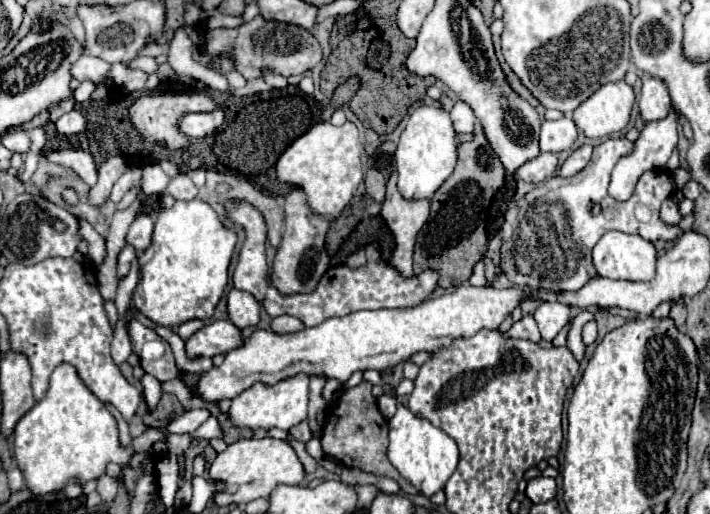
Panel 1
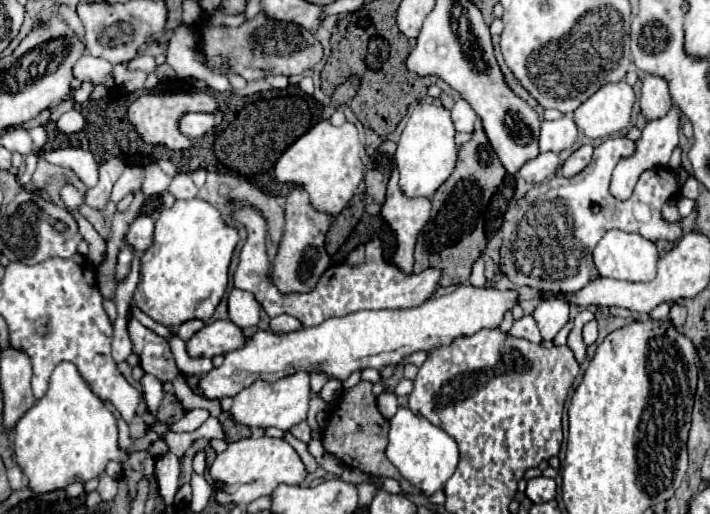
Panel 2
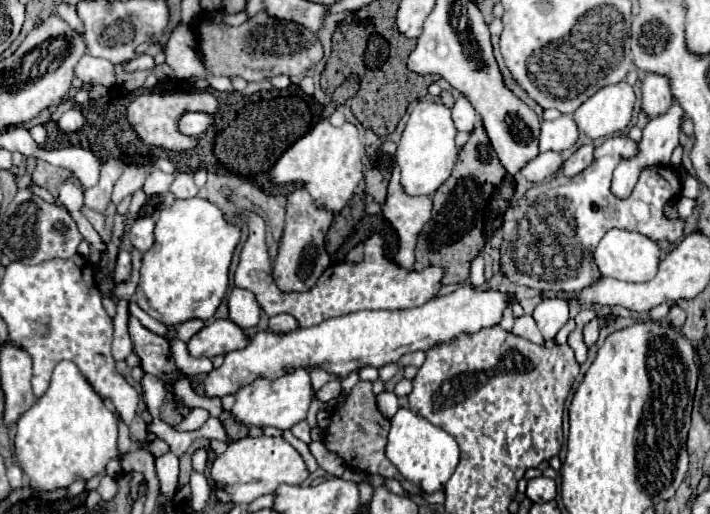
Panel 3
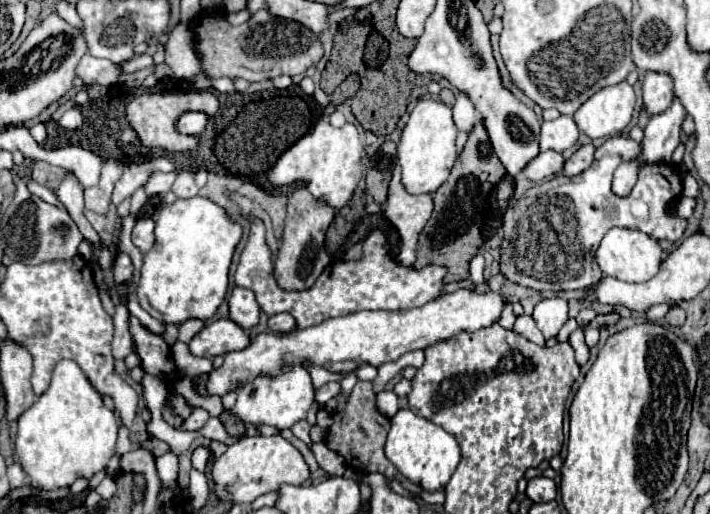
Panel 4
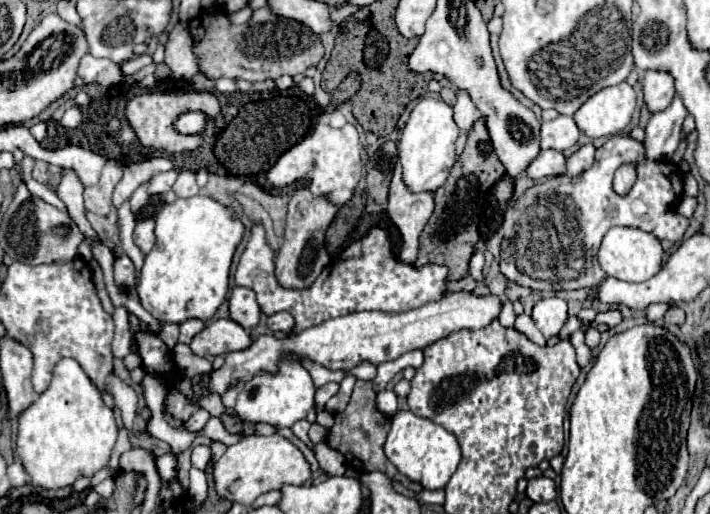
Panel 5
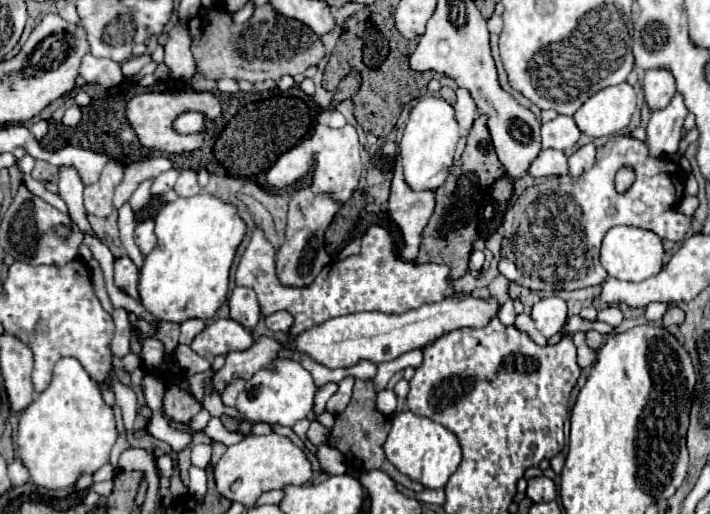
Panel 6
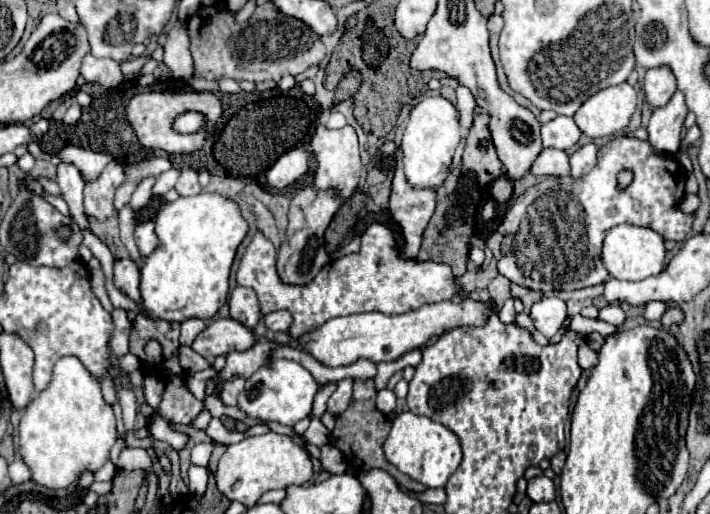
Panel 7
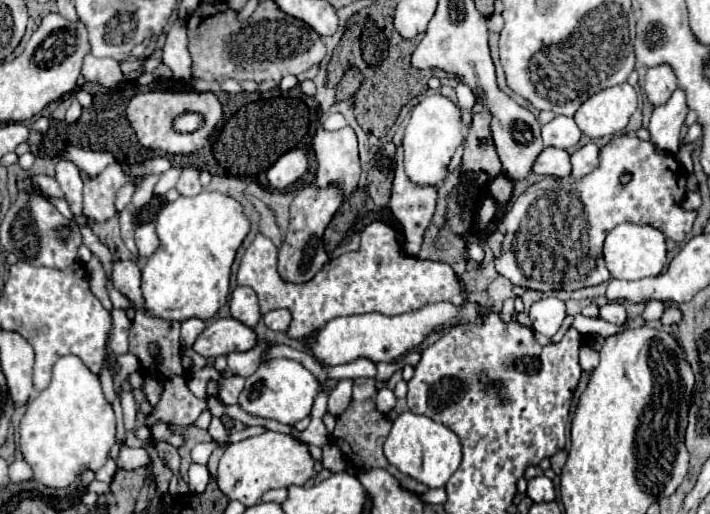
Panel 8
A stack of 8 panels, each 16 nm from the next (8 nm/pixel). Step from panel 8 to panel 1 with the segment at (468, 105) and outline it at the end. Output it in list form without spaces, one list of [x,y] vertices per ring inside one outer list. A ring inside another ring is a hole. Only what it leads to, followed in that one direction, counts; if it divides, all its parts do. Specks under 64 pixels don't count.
[[[456,100],[454,108],[450,110],[450,118],[452,118],[456,132],[472,134],[476,128],[476,116],[474,116],[472,108],[468,108],[468,104],[464,104],[464,100]]]

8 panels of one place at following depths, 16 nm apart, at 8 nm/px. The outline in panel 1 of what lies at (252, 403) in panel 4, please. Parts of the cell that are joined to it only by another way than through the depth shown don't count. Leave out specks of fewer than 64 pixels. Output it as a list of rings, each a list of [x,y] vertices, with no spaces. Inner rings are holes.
[[[300,372],[300,376],[290,376],[288,380],[280,380],[280,384],[252,384],[252,388],[240,392],[236,400],[232,400],[230,408],[230,420],[236,426],[246,426],[246,428],[282,428],[290,430],[298,422],[306,420],[308,414],[308,382],[310,378]]]

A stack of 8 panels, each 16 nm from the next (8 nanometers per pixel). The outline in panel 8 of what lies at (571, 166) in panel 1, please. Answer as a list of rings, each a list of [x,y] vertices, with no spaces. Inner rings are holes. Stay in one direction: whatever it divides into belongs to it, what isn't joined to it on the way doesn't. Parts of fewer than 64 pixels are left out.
[[[592,142],[582,146],[580,150],[576,150],[572,154],[572,158],[570,158],[572,160],[572,176],[574,178],[582,178],[582,176],[590,174],[600,162],[598,152],[600,152],[600,148],[596,144],[592,144]]]

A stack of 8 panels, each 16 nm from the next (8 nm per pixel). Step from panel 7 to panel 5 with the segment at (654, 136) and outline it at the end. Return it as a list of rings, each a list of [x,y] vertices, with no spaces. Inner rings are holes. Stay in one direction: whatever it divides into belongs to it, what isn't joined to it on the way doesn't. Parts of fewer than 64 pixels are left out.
[[[674,96],[672,104],[664,112],[654,112],[646,126],[646,156],[654,160],[670,160],[680,144],[682,122],[688,110],[684,108],[680,96]]]

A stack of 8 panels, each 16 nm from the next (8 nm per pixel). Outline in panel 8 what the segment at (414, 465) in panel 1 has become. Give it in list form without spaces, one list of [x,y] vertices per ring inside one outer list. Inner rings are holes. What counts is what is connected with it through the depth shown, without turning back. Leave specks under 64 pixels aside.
[[[404,412],[394,420],[392,430],[384,442],[384,454],[388,462],[394,464],[402,474],[420,480],[430,488],[446,486],[448,478],[458,470],[462,462],[460,438],[448,426],[438,424],[428,416],[418,416],[412,412]]]

